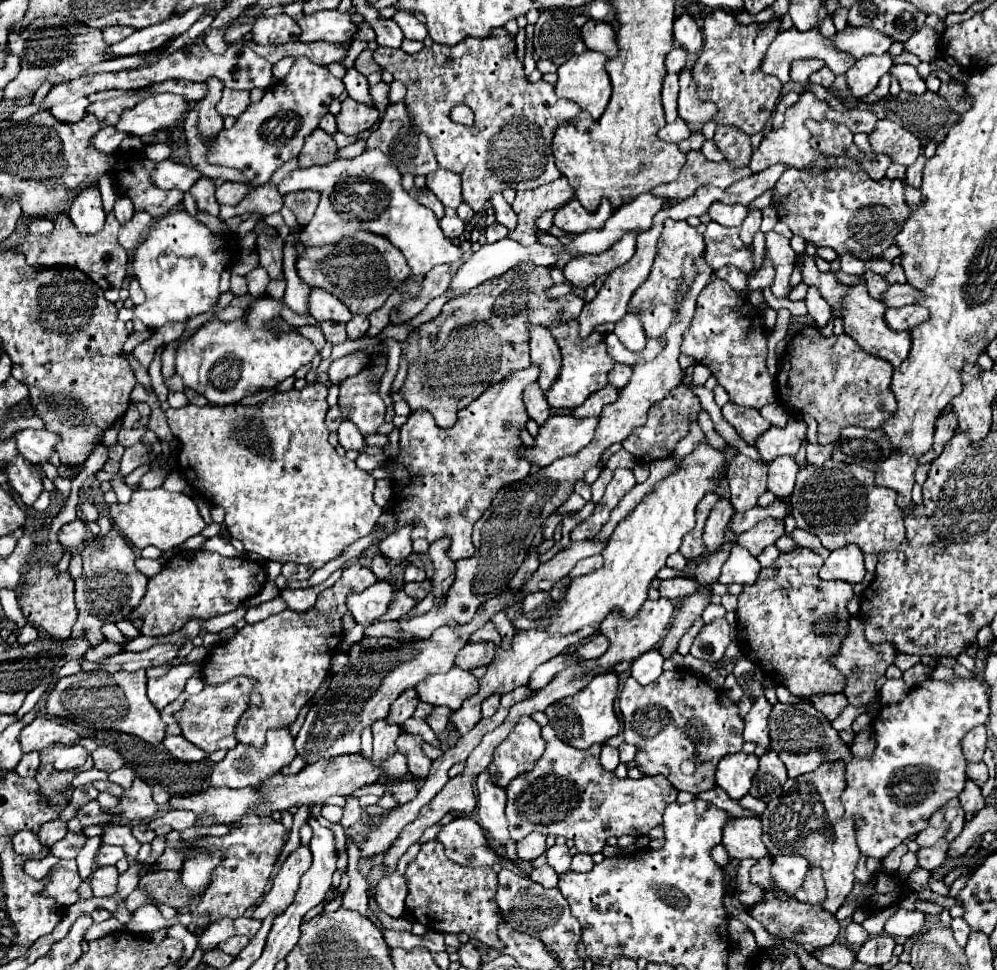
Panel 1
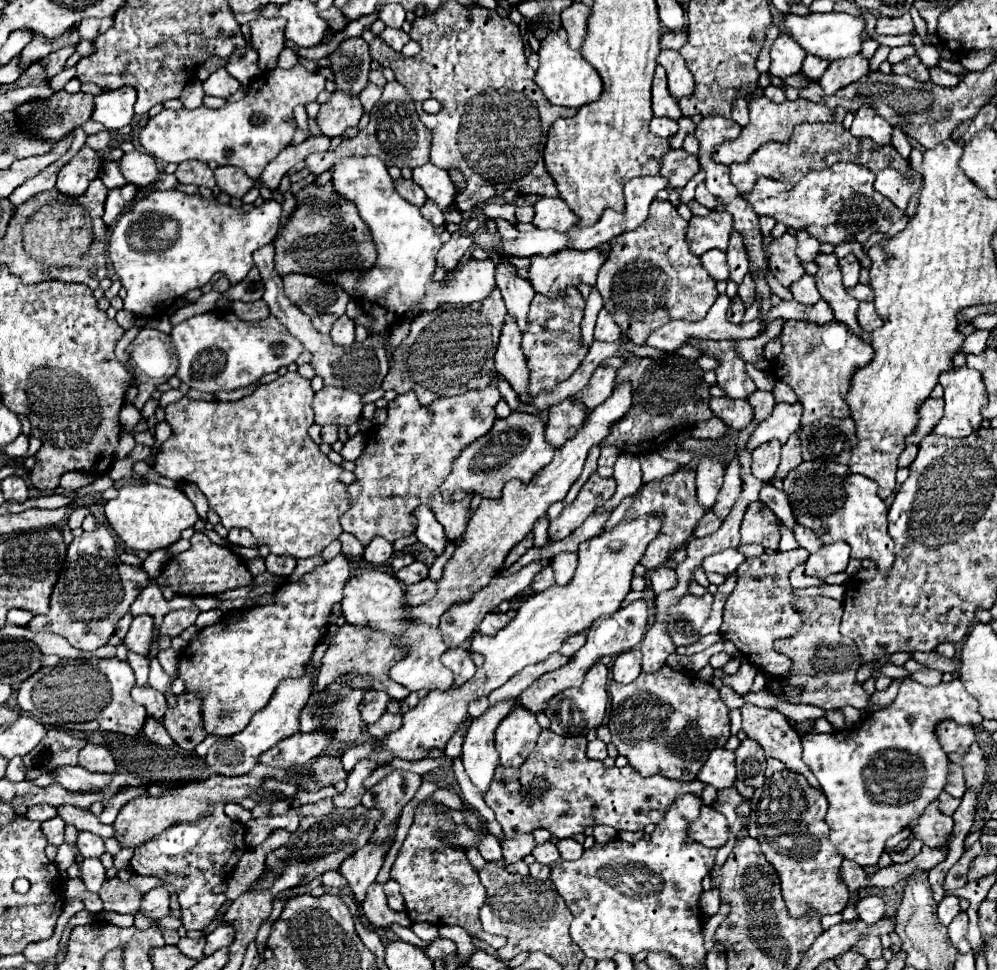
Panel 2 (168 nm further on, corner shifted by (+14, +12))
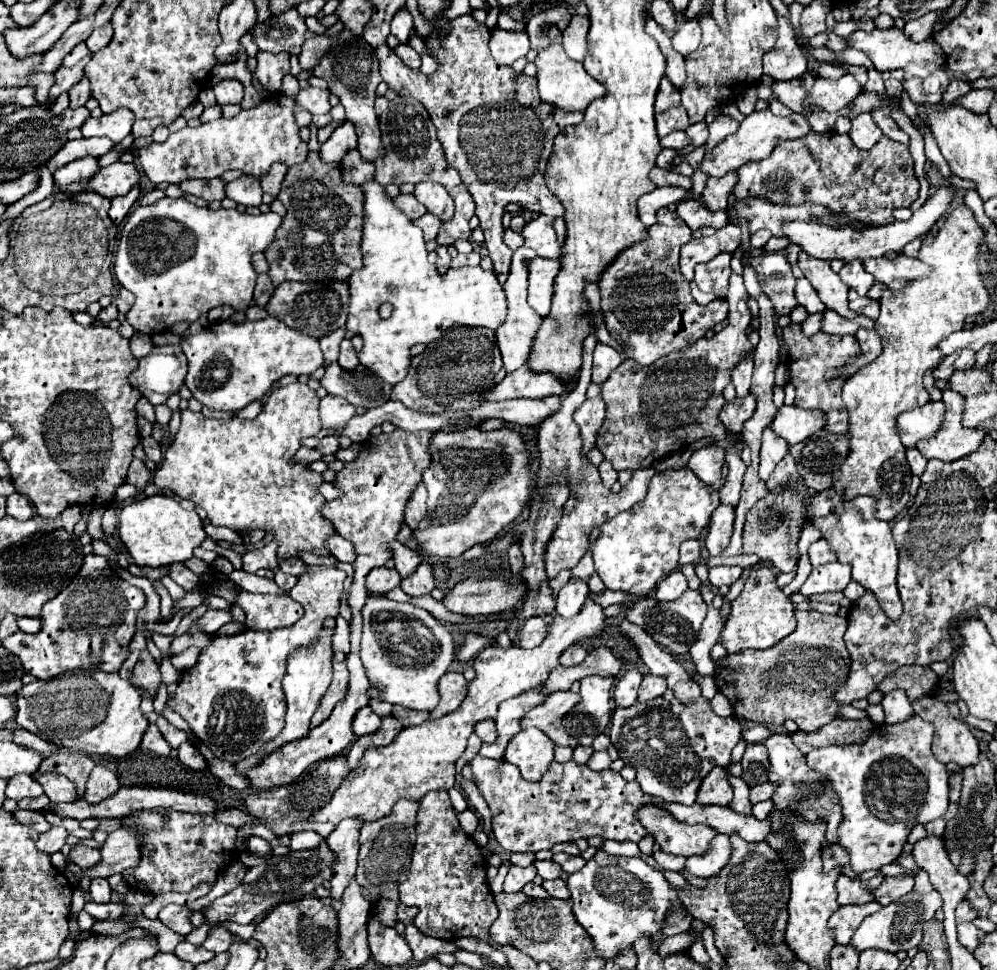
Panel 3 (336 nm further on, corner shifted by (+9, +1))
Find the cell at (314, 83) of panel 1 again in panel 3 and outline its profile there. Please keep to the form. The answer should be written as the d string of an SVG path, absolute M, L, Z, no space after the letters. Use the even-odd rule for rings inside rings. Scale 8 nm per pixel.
M327 89L300 90L296 97L285 97L281 93L275 99L267 99L261 105L241 111L233 119L217 119L203 123L199 127L183 127L177 133L171 133L165 143L153 143L139 151L139 167L149 177L151 183L175 183L179 185L185 179L213 179L221 177L223 171L239 169L247 175L261 177L277 161L285 165L299 165L305 161L309 149L307 143L299 137L299 127L293 117L293 109L301 106L311 114L327 114L331 111L329 91Z

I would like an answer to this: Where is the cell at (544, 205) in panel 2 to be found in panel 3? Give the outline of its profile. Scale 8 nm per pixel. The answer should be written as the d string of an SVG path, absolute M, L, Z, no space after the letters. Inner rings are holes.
M539 215L533 221L529 221L523 231L521 237L525 239L525 247L531 247L537 251L539 257L543 259L559 259L561 255L561 245L557 241L555 229L553 229L553 219Z

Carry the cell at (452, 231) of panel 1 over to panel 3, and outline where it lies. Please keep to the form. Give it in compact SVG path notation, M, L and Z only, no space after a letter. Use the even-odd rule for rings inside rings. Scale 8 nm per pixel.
M425 213L419 219L415 219L413 223L423 231L425 241L433 241L437 237L437 231L439 231L439 225L441 225L441 221L435 215L429 215L429 213Z

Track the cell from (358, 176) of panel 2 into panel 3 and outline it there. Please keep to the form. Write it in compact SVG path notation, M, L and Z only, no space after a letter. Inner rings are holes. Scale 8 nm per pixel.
M371 181L361 185L365 191L365 223L363 223L363 269L353 271L349 283L349 315L347 315L347 329L363 337L363 349L359 353L359 363L381 377L385 383L395 385L405 379L407 369L411 365L411 347L419 343L433 343L443 337L443 333L457 325L469 327L489 327L493 331L499 329L499 325L505 321L507 315L507 301L505 291L501 283L497 281L493 271L483 271L481 267L461 267L461 269L449 269L447 273L439 273L435 265L427 261L427 249L425 239L421 235L421 229L417 229L395 205L393 199L389 199L383 191L383 185ZM391 303L393 315L389 319L379 317L379 305Z

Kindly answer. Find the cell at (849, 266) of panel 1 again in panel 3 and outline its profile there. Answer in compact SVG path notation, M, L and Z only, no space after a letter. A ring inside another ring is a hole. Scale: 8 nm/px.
M897 255L895 259L887 257L867 259L863 261L863 265L877 281L883 281L889 289L895 291L905 287L909 279L923 279L925 275L929 275L929 265L907 255Z

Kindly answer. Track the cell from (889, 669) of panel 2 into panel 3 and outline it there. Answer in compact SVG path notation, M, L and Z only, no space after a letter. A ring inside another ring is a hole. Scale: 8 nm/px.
M925 697L913 703L917 715L935 725L933 735L933 755L941 763L957 763L959 767L967 767L979 763L979 745L973 737L971 729L957 721L943 701L933 697Z

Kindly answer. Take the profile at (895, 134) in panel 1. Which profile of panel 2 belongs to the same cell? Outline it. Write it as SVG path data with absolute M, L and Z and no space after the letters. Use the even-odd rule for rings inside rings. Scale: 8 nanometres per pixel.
M860 108L854 112L854 122L850 126L850 134L858 138L872 138L876 144L886 146L892 142L892 126L878 116L872 108Z

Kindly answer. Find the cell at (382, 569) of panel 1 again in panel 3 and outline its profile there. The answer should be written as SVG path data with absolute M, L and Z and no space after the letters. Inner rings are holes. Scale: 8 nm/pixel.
M331 535L331 537L325 541L325 547L329 549L329 553L331 553L337 561L353 563L353 559L355 559L353 545L351 545L349 541L345 541L341 535Z

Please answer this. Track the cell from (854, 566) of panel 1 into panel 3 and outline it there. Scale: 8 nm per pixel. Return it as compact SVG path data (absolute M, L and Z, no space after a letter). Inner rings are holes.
M839 561L825 563L815 567L807 581L801 587L803 595L815 595L815 593L827 593L827 591L843 591L851 581L851 567L843 565Z

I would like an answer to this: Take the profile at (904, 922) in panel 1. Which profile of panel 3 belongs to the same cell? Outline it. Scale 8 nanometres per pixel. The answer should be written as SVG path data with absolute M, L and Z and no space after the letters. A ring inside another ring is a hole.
M875 901L865 903L865 905L839 907L839 911L835 915L831 915L831 919L829 919L829 929L833 929L835 941L847 945L853 937L853 931L863 923L863 919L877 913L879 909L881 909L881 905Z

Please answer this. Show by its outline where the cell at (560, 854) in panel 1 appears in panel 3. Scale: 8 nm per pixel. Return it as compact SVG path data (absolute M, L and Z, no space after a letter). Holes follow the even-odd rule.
M535 861L535 869L543 879L561 877L561 865L557 865L555 861Z

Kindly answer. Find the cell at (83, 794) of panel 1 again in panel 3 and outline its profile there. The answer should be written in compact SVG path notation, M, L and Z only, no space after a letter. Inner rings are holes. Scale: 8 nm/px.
M37 771L37 773L33 773L33 779L43 785L45 795L49 797L51 803L69 803L69 801L77 799L75 785L67 777L63 777L63 775L39 773Z

